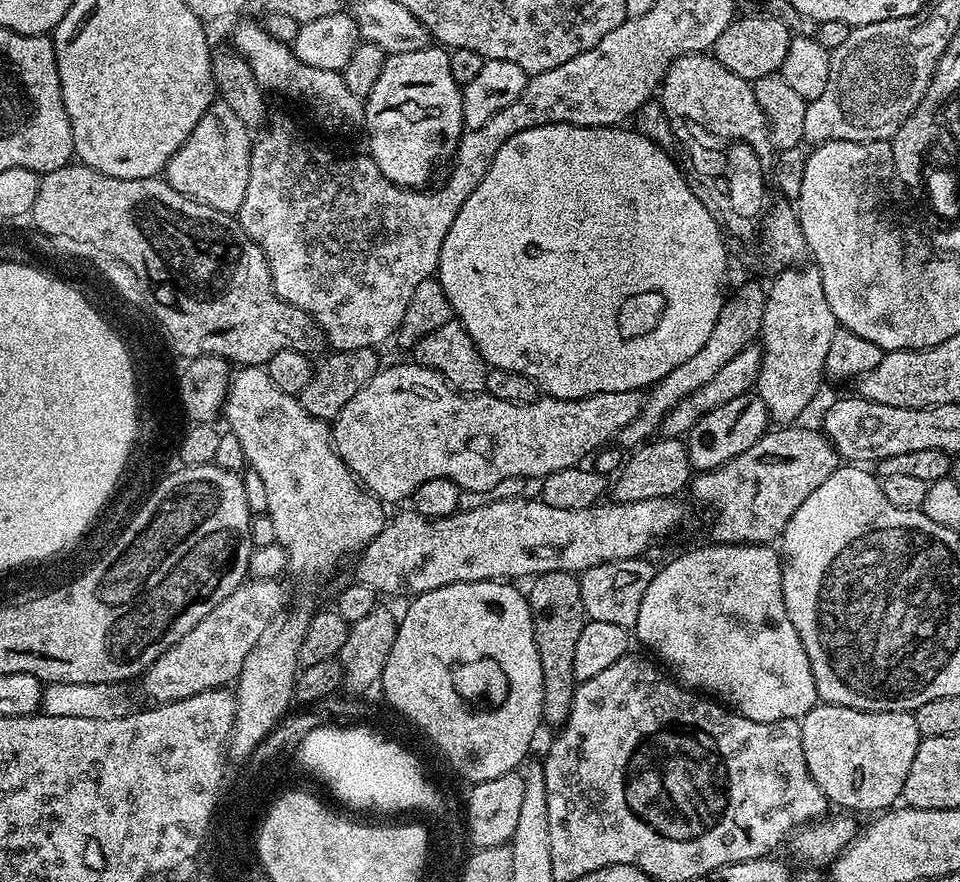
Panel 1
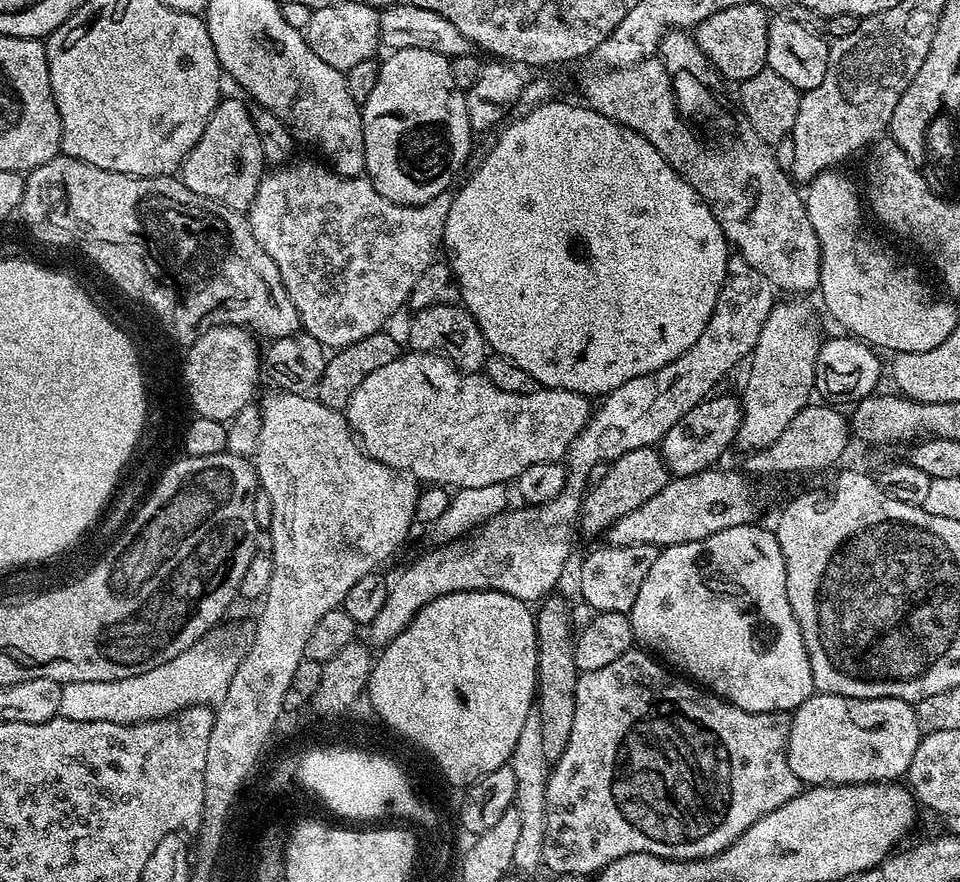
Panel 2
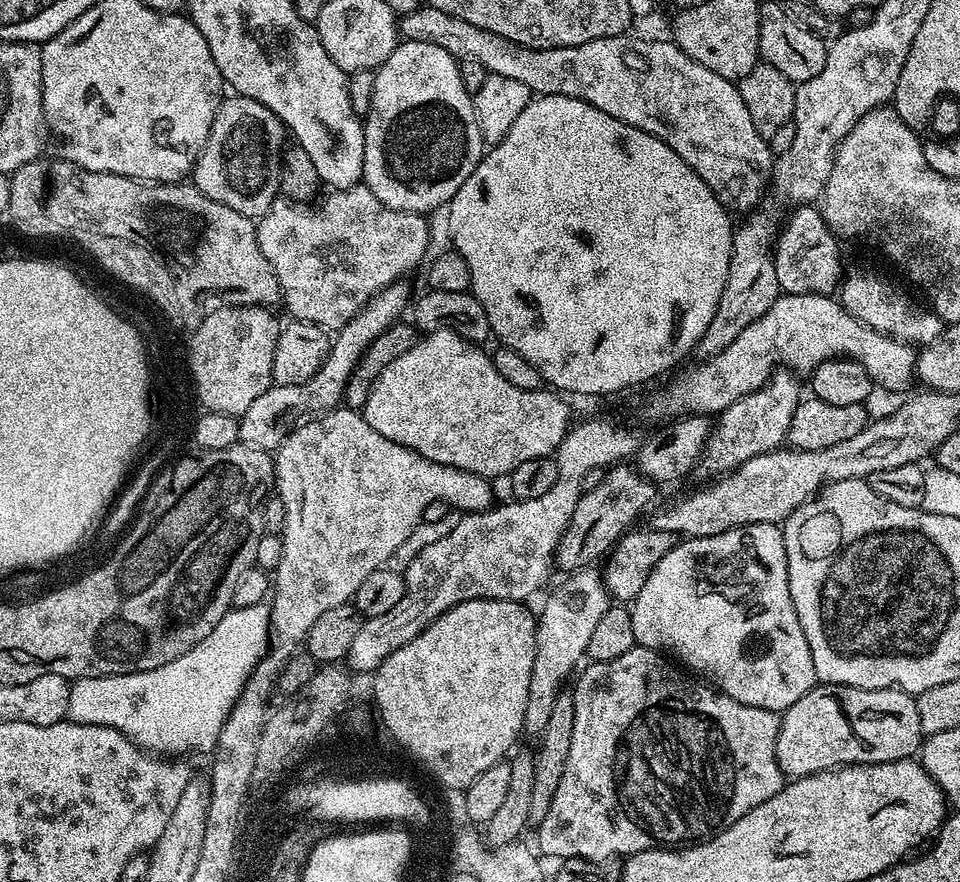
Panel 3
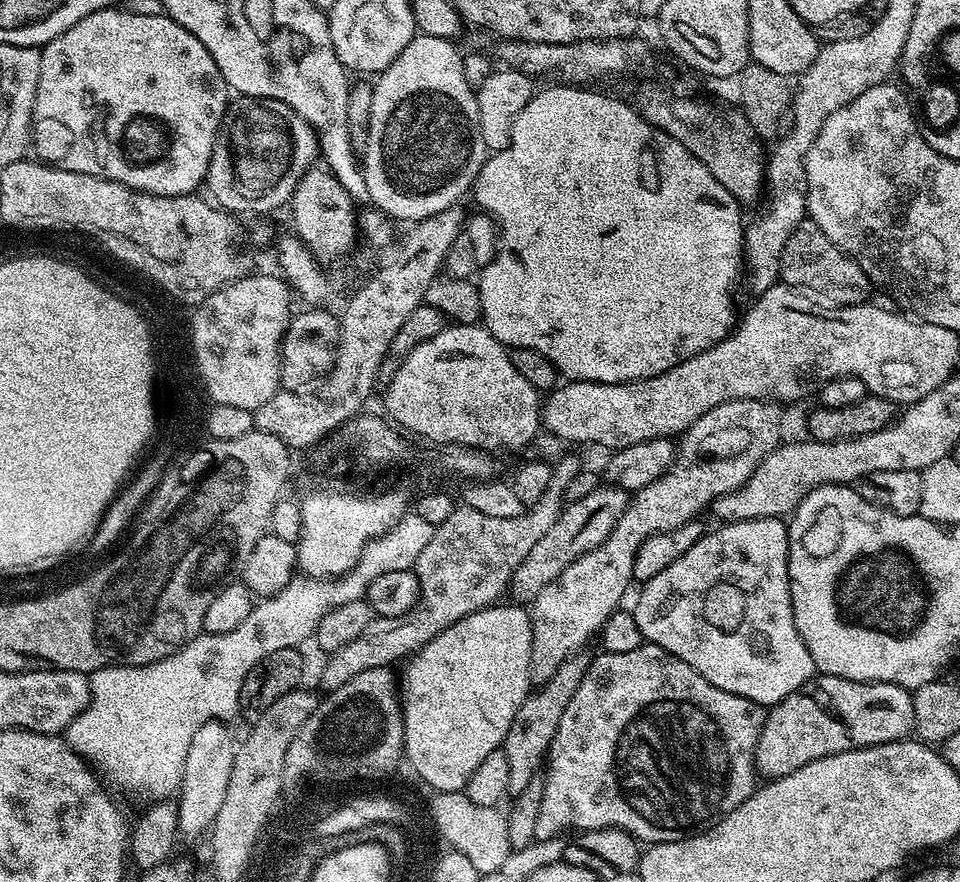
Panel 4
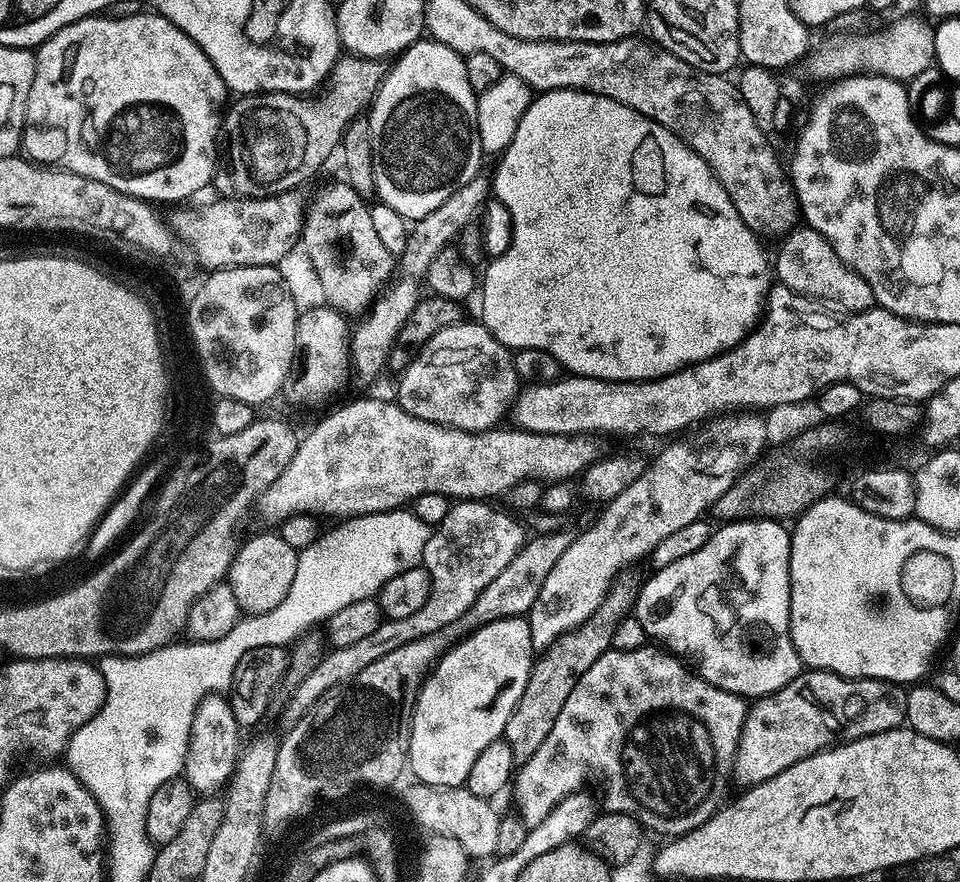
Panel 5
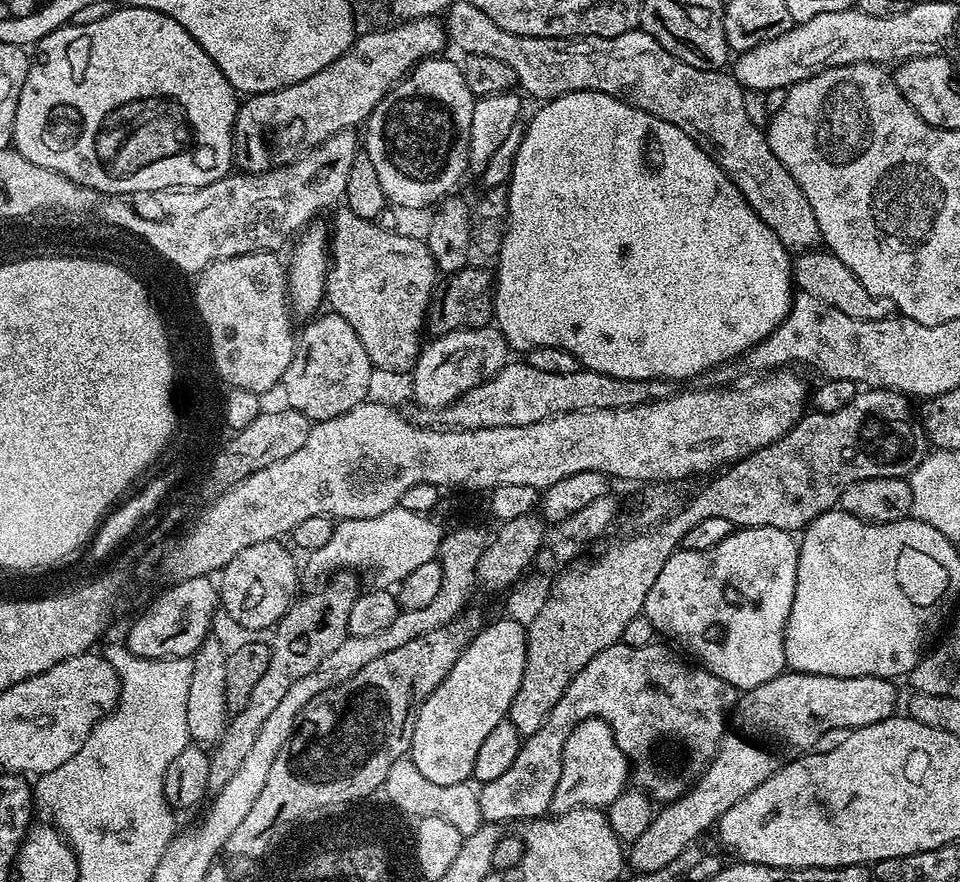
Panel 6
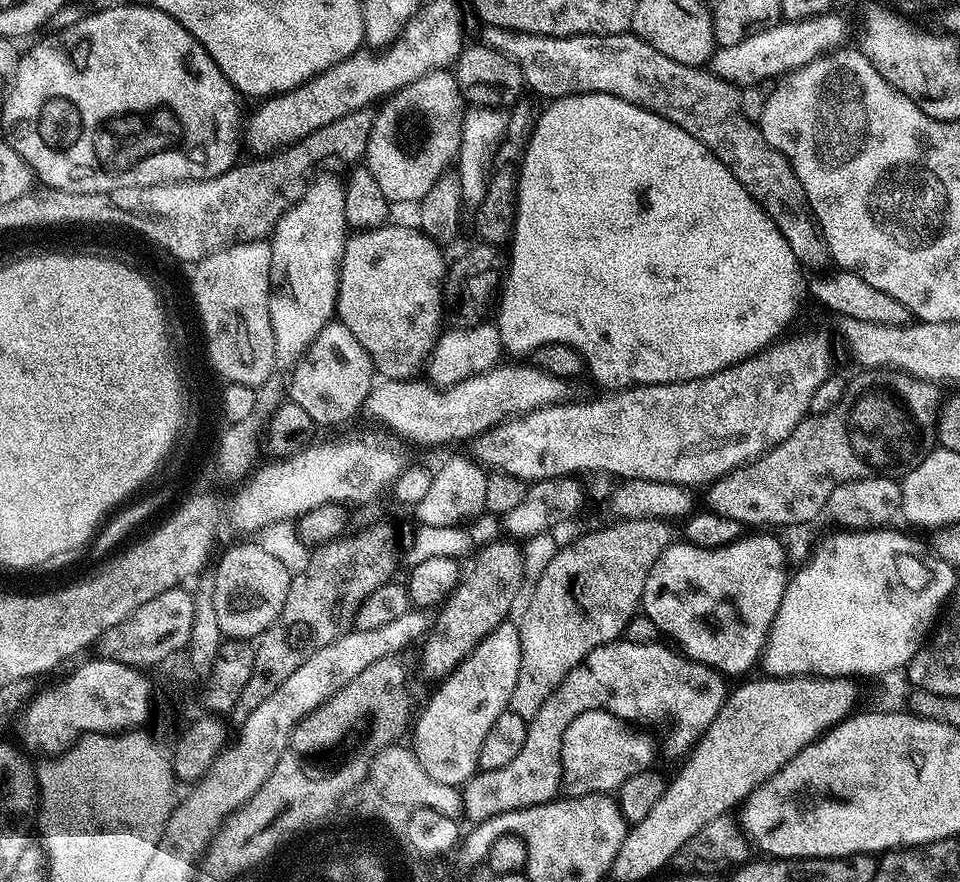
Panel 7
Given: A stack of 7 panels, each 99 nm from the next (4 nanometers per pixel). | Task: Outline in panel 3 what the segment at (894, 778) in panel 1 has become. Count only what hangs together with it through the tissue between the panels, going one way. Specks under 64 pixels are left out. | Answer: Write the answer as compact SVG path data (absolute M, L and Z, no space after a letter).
M817 683L794 706L784 709L780 718L776 761L788 778L829 772L846 764L881 764L915 757L922 747L916 696L900 688L855 688L841 684Z

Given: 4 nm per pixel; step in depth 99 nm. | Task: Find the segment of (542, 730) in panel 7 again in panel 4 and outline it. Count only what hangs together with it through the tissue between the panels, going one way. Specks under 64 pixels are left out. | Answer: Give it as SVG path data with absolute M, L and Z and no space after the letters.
M651 642L640 644L638 650L630 650L626 654L610 654L601 651L599 655L597 660L593 659L589 663L578 690L574 690L574 698L570 698L570 706L566 706L562 714L562 722L558 722L558 730L554 734L552 745L548 748L546 757L548 776L543 777L544 791L540 793L539 839L550 840L559 837L563 828L573 824L580 832L603 828L625 828L634 839L645 845L685 840L688 836L696 835L701 829L707 830L715 826L722 817L730 814L738 806L742 806L742 802L746 802L746 798L750 798L750 794L756 792L758 787L756 747L766 715L761 705L738 694L718 690L718 686L706 682L706 678L702 678L698 670L694 670L674 654L662 650Z

